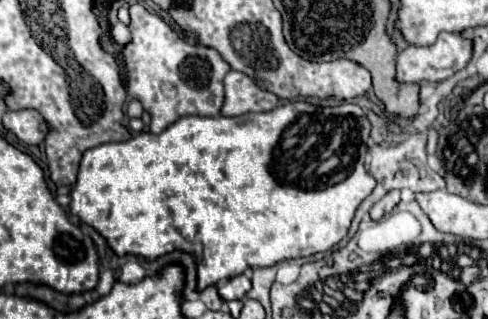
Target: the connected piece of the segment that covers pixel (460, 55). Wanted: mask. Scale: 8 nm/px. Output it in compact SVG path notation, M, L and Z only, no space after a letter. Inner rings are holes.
M440 33L436 43L430 47L406 47L396 57L396 81L398 83L420 83L420 81L444 81L464 69L472 57L472 39L466 39L460 33Z

